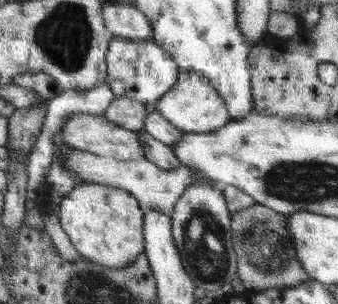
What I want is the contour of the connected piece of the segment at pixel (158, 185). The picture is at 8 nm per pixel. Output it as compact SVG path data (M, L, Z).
M63 149L60 154L66 168L70 168L70 171L78 178L82 178L85 183L106 184L130 192L138 200L144 213L160 212L171 216L181 195L192 185L192 182L196 182L196 176L185 165L167 170L159 168L145 157L117 160L110 156L97 156L95 153L81 149Z

